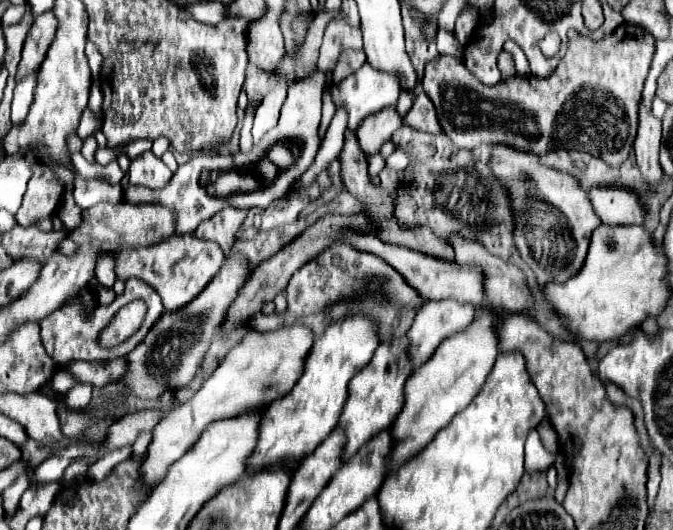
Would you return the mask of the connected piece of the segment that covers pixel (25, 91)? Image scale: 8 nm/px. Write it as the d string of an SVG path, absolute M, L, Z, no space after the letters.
M38 71L30 73L28 77L22 77L20 83L14 89L14 101L12 101L12 123L18 125L26 119L30 103L32 103L32 95L34 95L34 87L38 81Z

